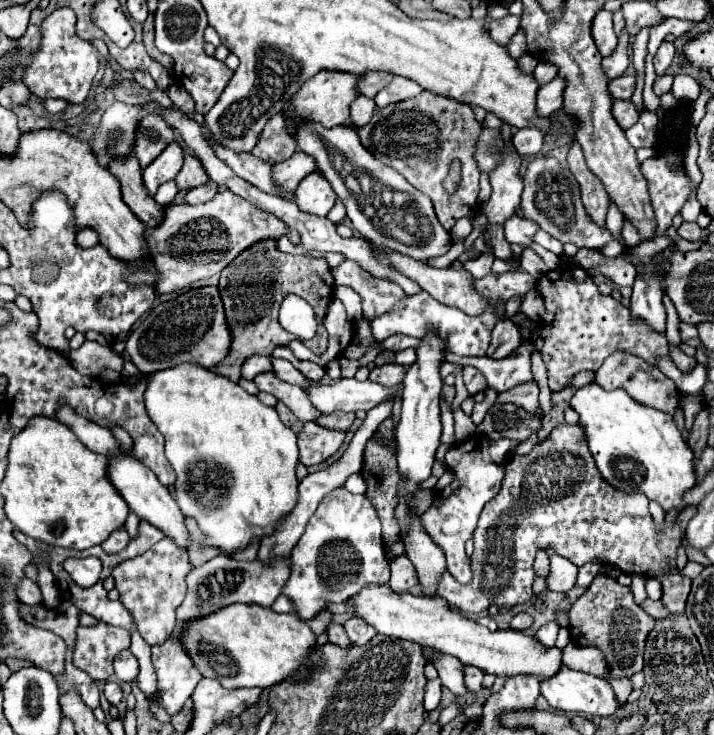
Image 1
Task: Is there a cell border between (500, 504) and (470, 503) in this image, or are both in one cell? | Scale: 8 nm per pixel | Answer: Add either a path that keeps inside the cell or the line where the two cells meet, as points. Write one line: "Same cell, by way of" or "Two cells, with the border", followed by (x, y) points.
Two cells, with the border (473, 539), (473, 533), (480, 514), (484, 506), (500, 492), (504, 476), (506, 475), (506, 466), (512, 461), (513, 457)

